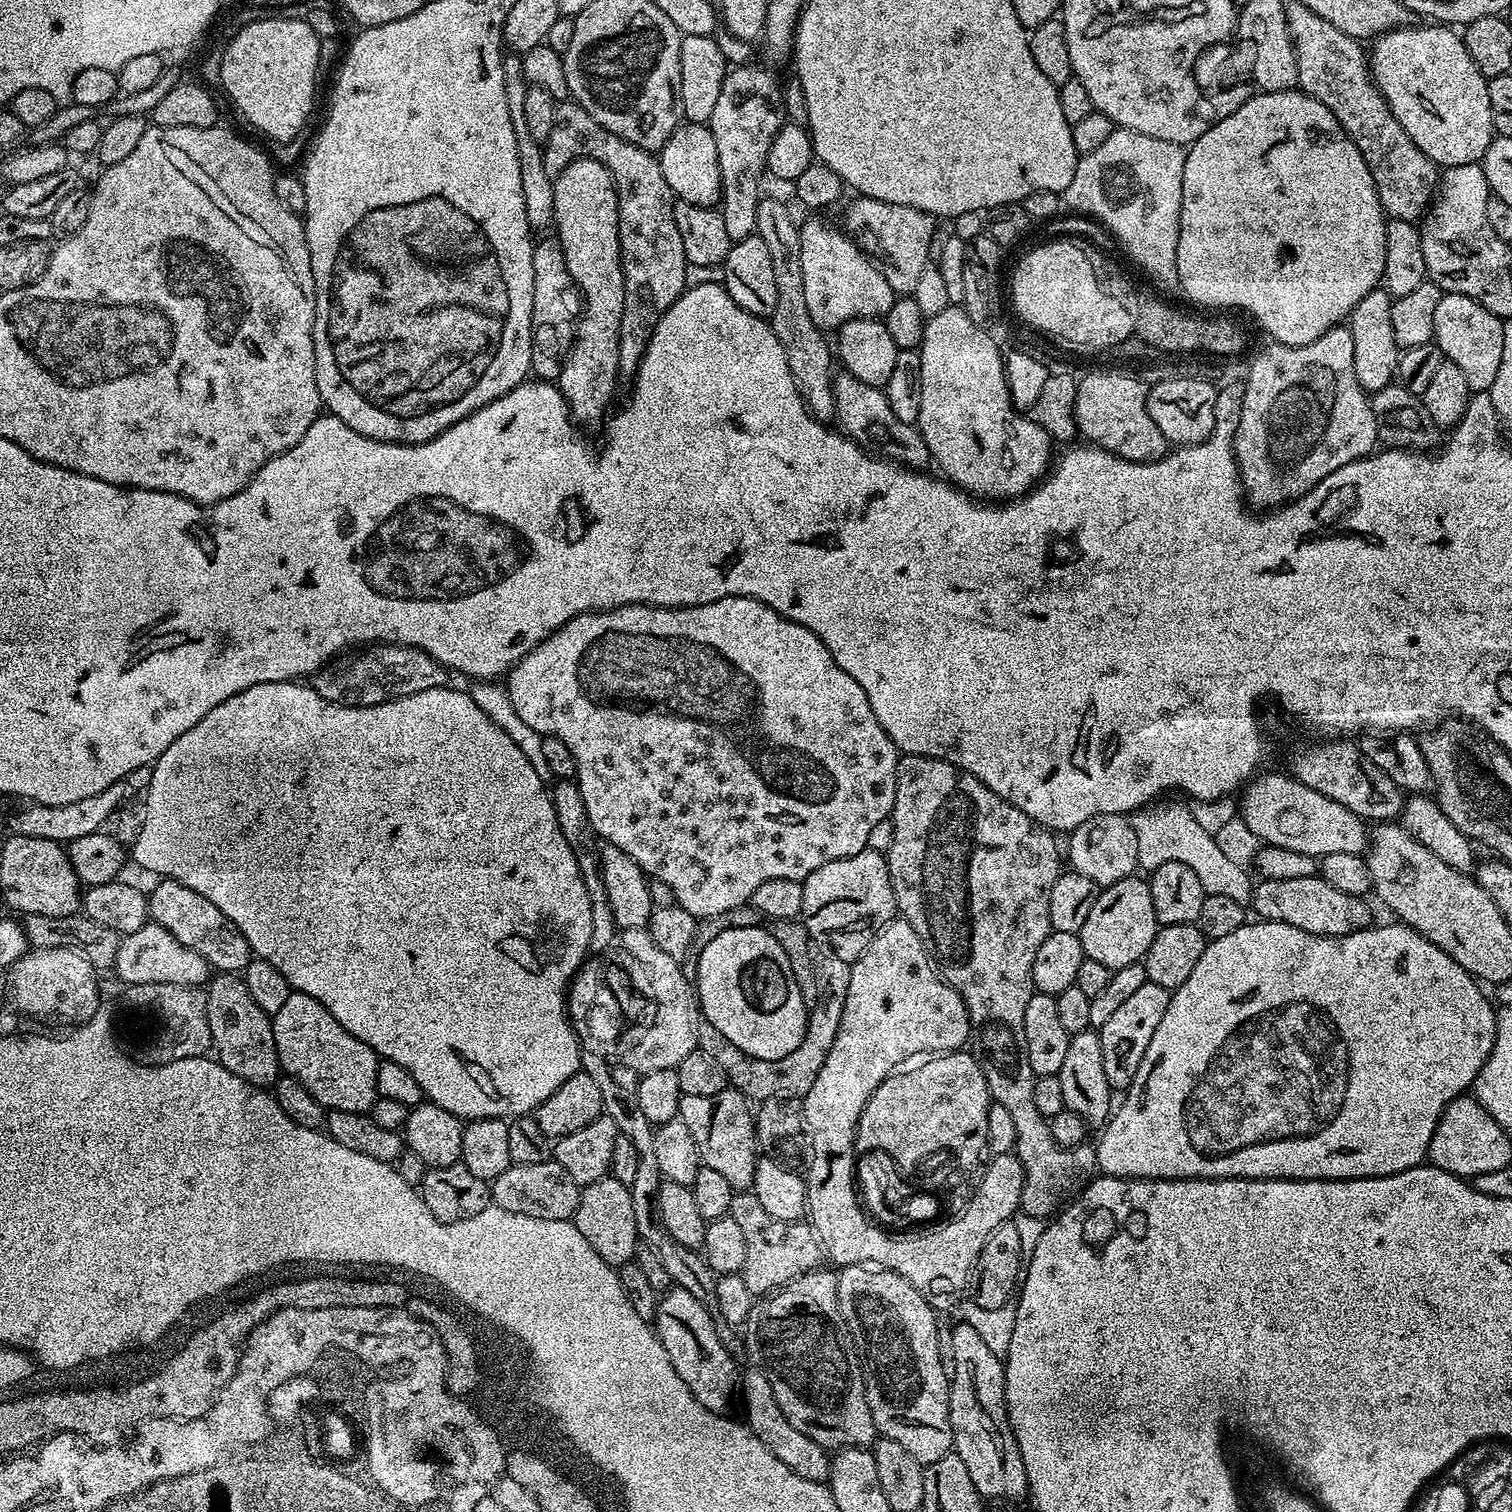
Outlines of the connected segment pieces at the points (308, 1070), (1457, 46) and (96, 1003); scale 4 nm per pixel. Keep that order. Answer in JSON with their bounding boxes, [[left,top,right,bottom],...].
[[272,990,381,1114],[1370,27,1494,169],[6,950,101,1026]]

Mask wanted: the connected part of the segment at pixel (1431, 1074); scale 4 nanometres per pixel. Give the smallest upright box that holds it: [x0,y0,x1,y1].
[1095,920,1497,1180]

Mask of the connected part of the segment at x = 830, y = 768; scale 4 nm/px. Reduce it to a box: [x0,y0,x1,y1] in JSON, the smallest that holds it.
[506,596,898,918]

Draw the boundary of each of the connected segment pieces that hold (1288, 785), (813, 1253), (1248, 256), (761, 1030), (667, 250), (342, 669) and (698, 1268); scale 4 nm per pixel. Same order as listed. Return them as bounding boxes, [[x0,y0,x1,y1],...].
[[1238,772,1366,858],[728,1190,822,1298],[1178,91,1386,348],[694,926,809,1059],[542,102,690,378],[310,644,450,708],[580,1050,718,1306]]

